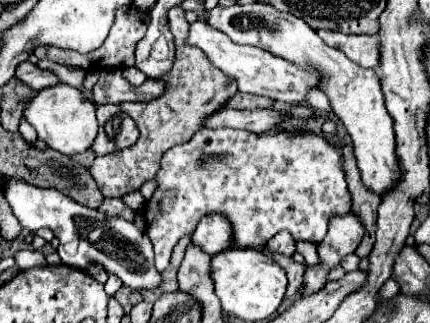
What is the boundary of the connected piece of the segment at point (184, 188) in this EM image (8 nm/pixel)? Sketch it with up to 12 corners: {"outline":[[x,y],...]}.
{"outline":[[201,128],[145,204],[155,268],[209,214],[231,248],[351,210],[323,134]]}

